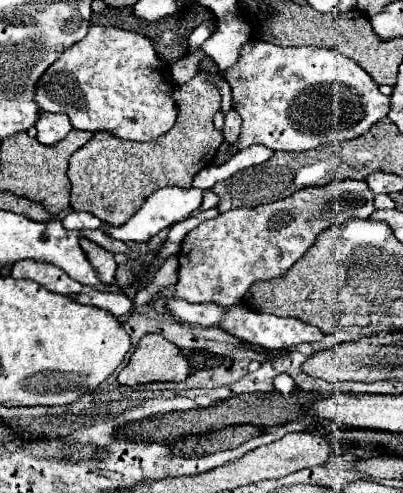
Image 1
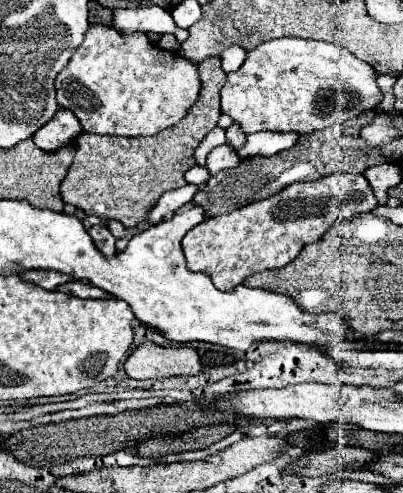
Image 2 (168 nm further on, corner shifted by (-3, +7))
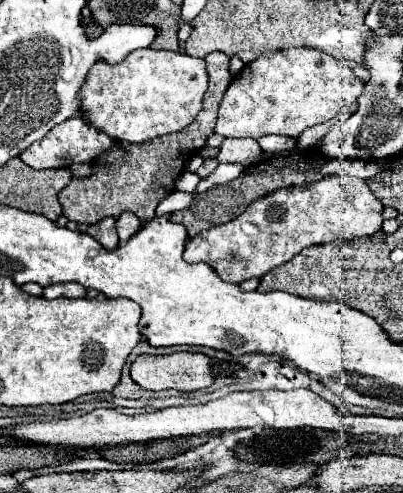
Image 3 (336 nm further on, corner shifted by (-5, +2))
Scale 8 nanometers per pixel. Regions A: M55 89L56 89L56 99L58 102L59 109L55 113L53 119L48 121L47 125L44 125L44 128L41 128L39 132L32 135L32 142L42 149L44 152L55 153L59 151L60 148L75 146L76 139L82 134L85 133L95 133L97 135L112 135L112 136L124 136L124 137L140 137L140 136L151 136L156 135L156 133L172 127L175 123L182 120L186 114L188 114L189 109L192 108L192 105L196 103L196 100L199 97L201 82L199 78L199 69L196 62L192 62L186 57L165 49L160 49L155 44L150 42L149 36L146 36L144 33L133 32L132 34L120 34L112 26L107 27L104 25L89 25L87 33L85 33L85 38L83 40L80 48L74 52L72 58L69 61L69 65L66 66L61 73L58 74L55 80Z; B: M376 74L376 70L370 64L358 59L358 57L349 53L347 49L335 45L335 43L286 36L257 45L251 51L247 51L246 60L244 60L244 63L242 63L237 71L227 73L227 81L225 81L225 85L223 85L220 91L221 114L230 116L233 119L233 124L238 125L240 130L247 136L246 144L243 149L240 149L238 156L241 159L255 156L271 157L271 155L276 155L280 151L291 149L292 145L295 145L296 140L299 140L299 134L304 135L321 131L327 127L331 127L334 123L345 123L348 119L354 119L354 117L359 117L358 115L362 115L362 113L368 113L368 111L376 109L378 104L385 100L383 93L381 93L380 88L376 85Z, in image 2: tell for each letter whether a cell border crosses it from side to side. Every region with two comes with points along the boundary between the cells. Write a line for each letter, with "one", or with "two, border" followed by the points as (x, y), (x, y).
A: two, border (59, 108), (67, 108), (75, 116), (83, 131)
B: two, border (298, 134), (295, 131), (260, 130), (251, 132), (247, 136)

